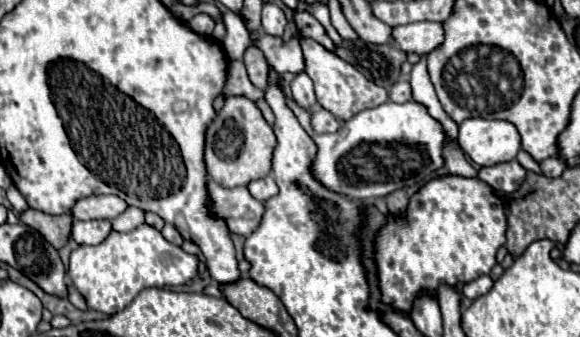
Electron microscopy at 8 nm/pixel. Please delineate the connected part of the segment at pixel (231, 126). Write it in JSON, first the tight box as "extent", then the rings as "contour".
{"extent":[204,95,276,187],"contour":[[[232,95],[226,97],[220,115],[222,115],[222,129],[206,129],[204,161],[208,175],[224,187],[248,185],[252,179],[266,177],[270,171],[276,137],[272,127],[262,117],[258,105],[244,95]]]}

